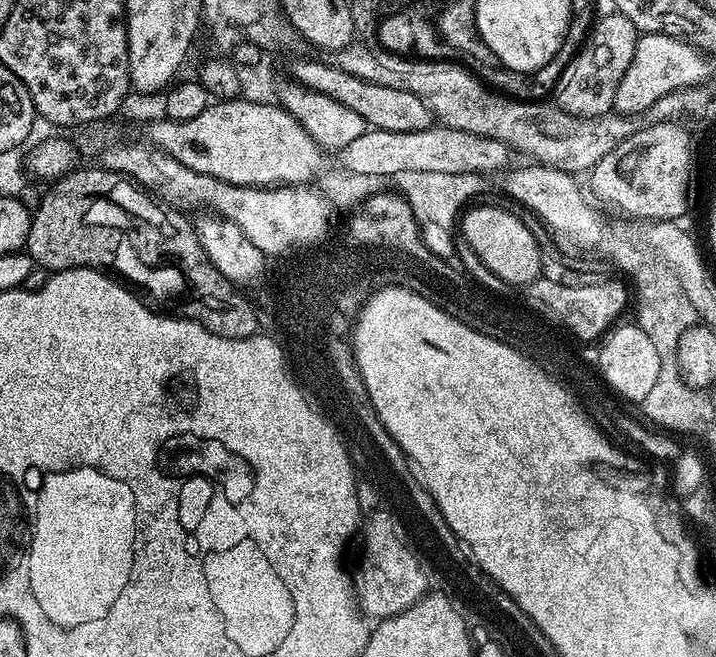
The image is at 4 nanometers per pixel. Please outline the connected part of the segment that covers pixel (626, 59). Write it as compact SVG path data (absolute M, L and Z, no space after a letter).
M612 10L609 13L592 24L584 43L556 83L554 103L572 116L605 116L613 111L614 94L618 94L618 86L634 58L638 39L634 23L620 12Z

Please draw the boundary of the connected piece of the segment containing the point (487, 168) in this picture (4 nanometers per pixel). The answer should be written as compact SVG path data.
M433 126L417 132L391 132L381 128L372 128L362 134L362 138L354 138L350 146L339 149L338 156L344 159L344 164L356 176L386 176L393 178L404 170L424 170L431 173L466 174L467 172L498 172L507 169L510 149L507 144L494 138L486 138L478 134L470 134L466 130L450 130Z

